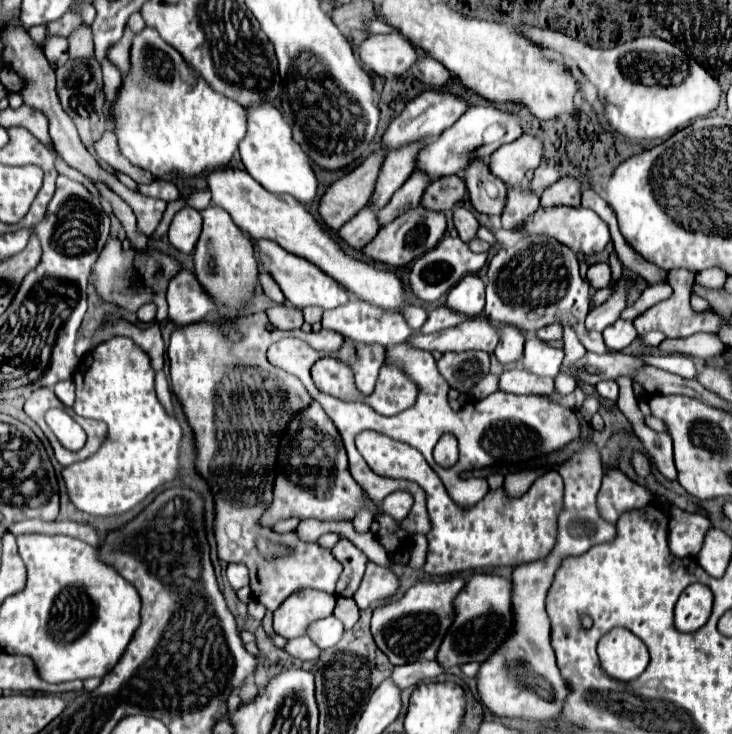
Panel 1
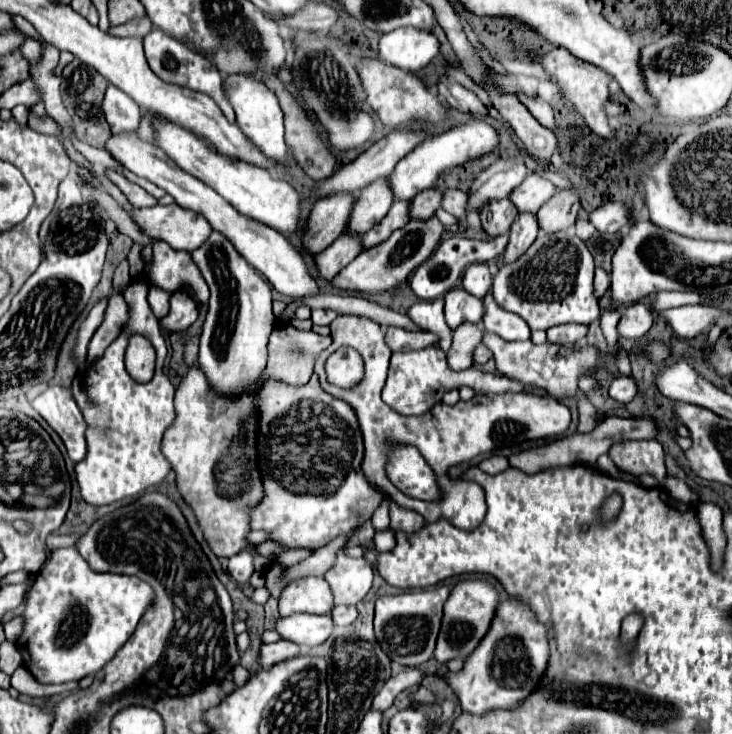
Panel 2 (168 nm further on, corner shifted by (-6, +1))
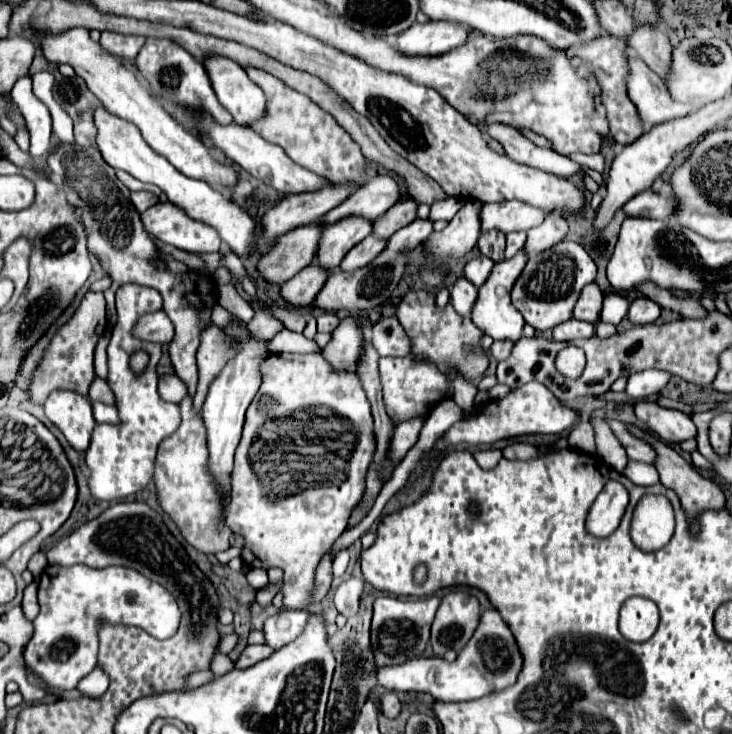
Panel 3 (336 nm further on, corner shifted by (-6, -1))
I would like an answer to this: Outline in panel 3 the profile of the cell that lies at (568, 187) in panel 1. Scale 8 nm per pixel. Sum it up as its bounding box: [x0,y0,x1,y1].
[524,211,568,255]

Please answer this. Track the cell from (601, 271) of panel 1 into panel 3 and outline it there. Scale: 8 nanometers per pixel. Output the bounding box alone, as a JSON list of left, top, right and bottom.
[574,283,604,323]

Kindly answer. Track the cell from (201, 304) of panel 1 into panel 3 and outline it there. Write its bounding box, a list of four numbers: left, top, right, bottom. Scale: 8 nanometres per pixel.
[134,311,174,343]

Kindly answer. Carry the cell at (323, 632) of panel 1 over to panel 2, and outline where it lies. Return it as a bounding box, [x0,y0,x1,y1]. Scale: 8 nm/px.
[276,613,334,647]

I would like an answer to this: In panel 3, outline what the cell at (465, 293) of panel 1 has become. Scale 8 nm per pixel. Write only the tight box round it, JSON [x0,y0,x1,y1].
[464,255,494,287]

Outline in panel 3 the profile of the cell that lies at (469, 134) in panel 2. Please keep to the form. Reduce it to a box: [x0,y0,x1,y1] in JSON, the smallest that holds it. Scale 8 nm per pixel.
[320,175,400,227]

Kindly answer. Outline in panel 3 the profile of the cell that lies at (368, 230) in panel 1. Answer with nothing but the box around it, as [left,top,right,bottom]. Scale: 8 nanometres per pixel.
[280,263,328,307]

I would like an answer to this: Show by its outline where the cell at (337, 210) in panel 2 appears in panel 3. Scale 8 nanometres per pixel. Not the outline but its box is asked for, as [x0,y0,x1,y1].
[258,221,322,285]

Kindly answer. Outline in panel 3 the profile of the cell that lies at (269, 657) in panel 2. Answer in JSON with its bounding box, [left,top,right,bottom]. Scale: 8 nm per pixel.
[234,645,274,669]

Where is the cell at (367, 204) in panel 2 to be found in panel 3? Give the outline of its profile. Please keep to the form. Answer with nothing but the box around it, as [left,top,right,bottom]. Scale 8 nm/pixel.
[316,217,372,271]

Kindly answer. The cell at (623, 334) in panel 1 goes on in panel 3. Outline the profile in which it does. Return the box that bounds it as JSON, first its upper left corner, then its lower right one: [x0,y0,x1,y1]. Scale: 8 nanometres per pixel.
[628,297,660,325]

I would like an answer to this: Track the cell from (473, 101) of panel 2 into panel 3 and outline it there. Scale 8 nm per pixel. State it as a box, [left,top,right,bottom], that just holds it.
[480,125,582,177]

